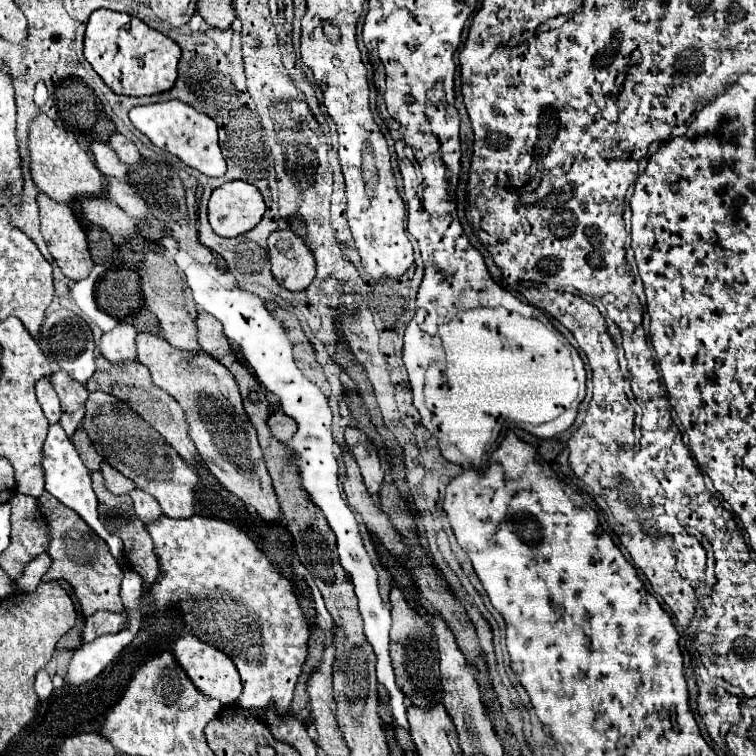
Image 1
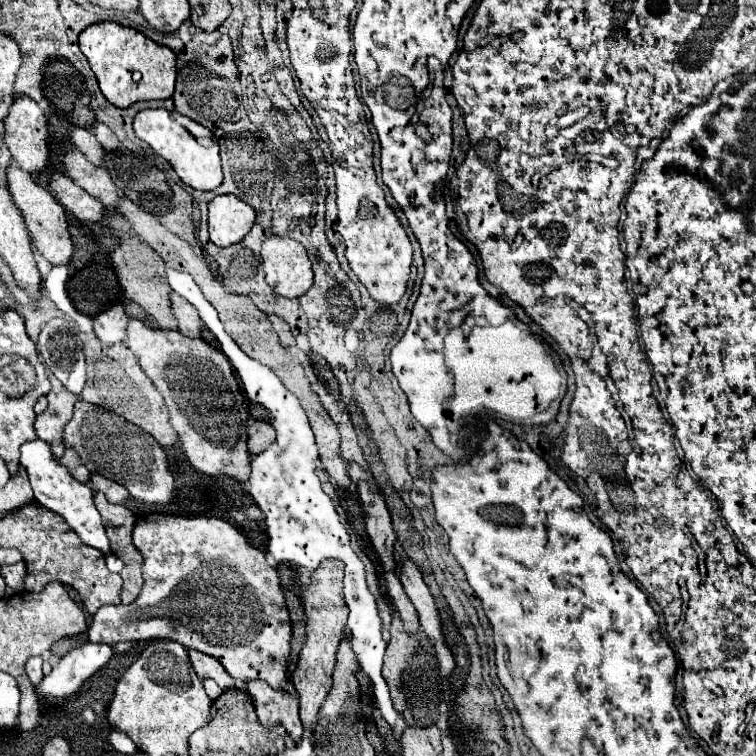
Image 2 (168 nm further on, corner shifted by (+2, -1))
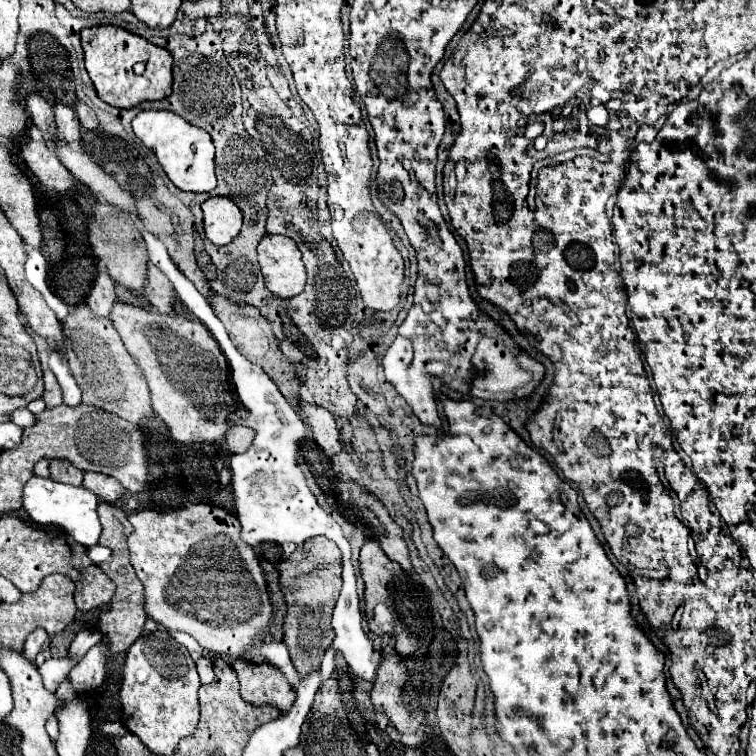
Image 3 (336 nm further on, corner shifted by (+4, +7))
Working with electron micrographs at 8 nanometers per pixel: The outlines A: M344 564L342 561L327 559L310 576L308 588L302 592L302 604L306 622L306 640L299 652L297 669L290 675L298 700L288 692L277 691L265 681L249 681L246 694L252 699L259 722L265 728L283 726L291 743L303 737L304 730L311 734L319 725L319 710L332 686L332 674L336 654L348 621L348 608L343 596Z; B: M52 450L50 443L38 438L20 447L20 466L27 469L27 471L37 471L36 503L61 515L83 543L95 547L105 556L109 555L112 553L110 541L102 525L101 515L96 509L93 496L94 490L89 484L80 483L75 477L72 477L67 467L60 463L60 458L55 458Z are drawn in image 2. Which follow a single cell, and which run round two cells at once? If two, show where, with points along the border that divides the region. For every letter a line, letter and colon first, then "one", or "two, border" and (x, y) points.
A: two, border (298, 700), (299, 719), (304, 729)
B: one

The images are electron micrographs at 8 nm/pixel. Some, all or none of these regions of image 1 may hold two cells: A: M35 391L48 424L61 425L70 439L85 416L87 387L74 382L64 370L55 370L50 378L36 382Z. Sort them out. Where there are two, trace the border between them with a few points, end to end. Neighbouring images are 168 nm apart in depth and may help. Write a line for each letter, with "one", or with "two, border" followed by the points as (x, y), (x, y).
A: two, border (50, 378), (49, 383), (56, 393), (59, 402), (60, 413), (57, 418), (58, 422)

